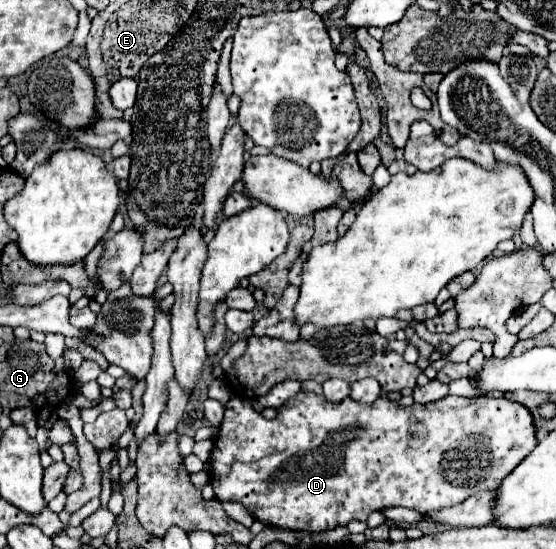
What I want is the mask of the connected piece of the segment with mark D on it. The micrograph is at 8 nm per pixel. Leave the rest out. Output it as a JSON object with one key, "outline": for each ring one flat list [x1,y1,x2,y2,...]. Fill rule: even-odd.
{"outline":[[299,392,297,398,287,400,279,410,277,418,265,420,247,400,231,398,225,406,225,418,219,426,219,436,213,444,211,452,211,486,215,490,215,496,219,502,241,502,257,520,277,526,277,528,289,528,289,530,307,530,307,532,321,532,335,526,345,526,351,518,365,520,369,512,383,510,387,506,405,506,419,512,427,510,439,510,445,506,455,506,457,502,463,502,465,498,473,496,473,492,479,490,495,490,499,482,521,462,525,456,537,446,537,432,533,424,533,414,519,402,511,402,505,396,493,398,493,396,479,396,473,404,463,408,447,408,447,410,435,410,435,408,423,408,423,406,403,406,398,401,389,400,387,396,377,398,373,404,357,404,351,398,345,398,343,402,327,402,325,396,317,394,305,394]]}

